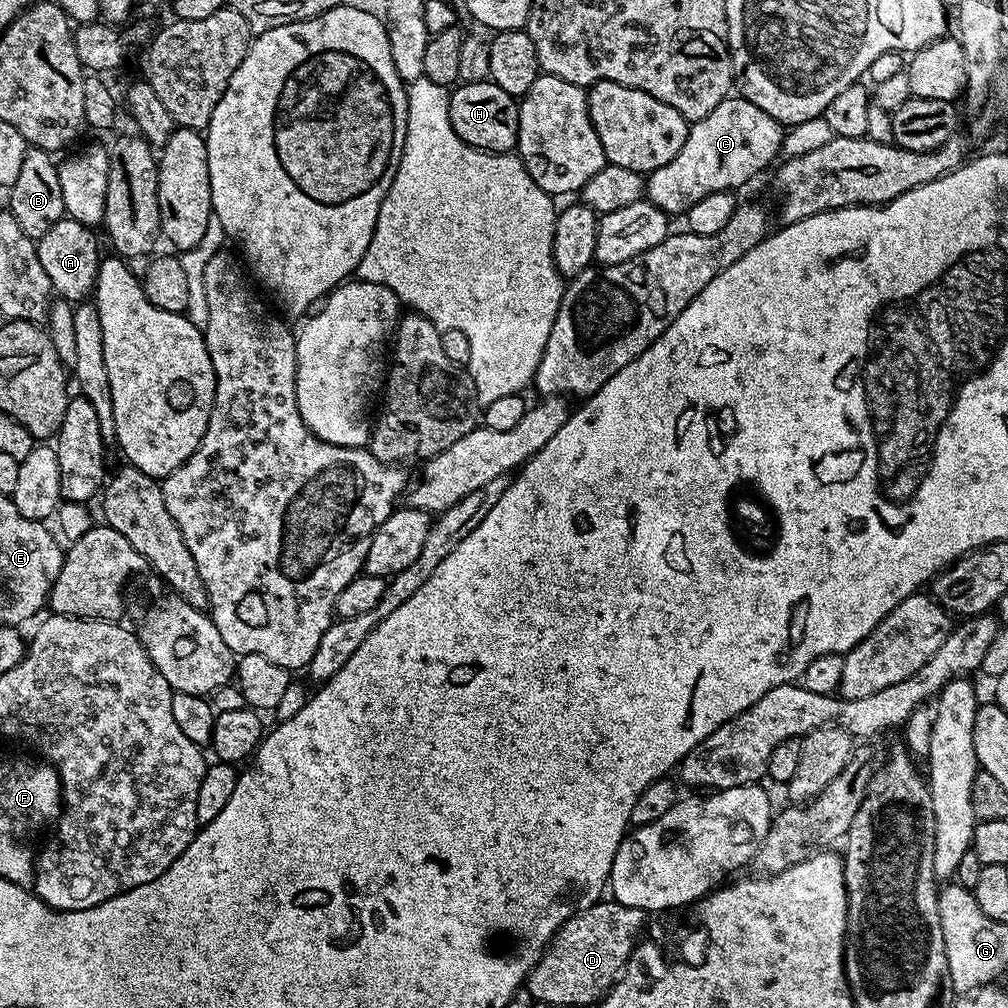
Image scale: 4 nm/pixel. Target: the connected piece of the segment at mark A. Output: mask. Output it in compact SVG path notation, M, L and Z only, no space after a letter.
M71 218L59 220L42 238L36 241L38 262L50 278L53 293L59 299L69 302L80 302L93 295L96 286L96 275L100 269L102 251L91 227Z

